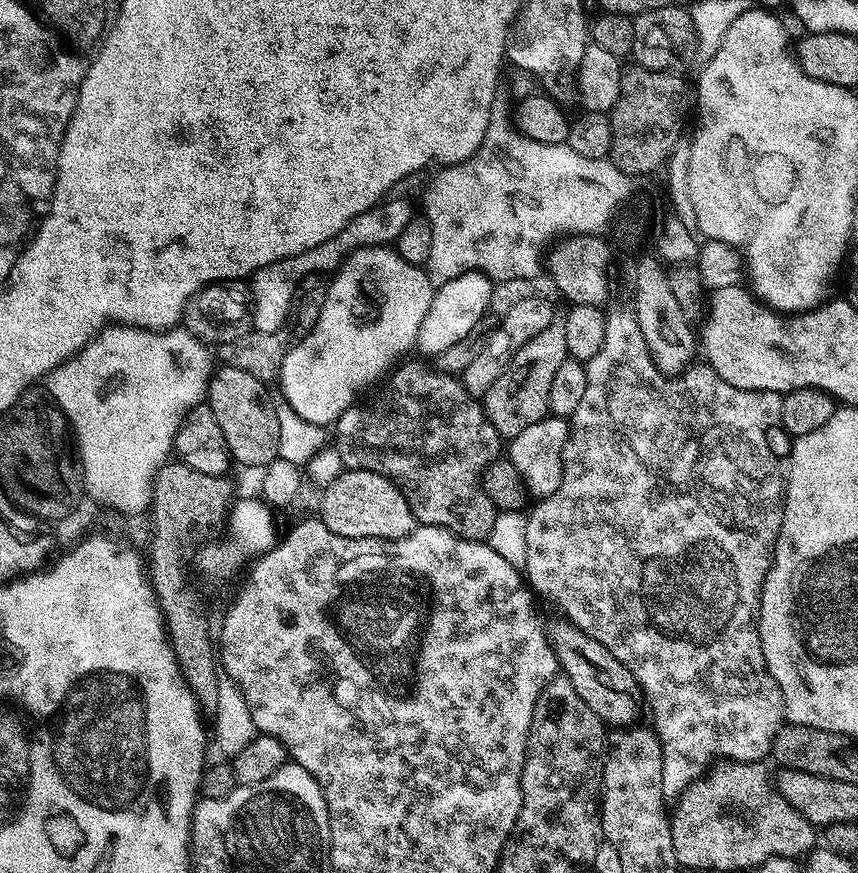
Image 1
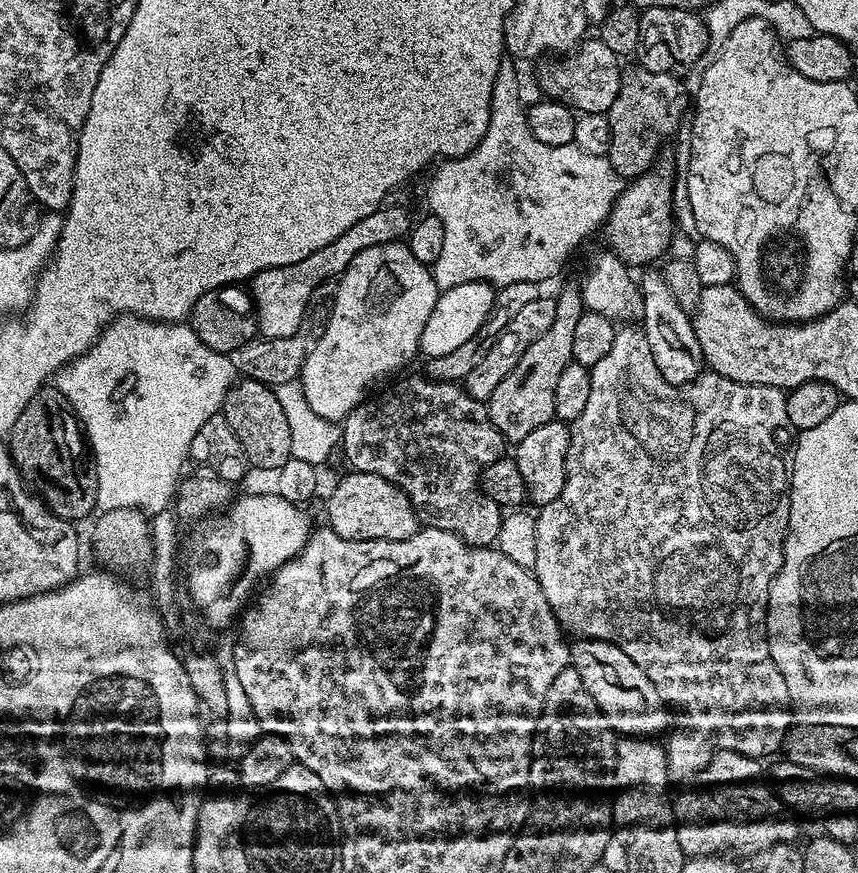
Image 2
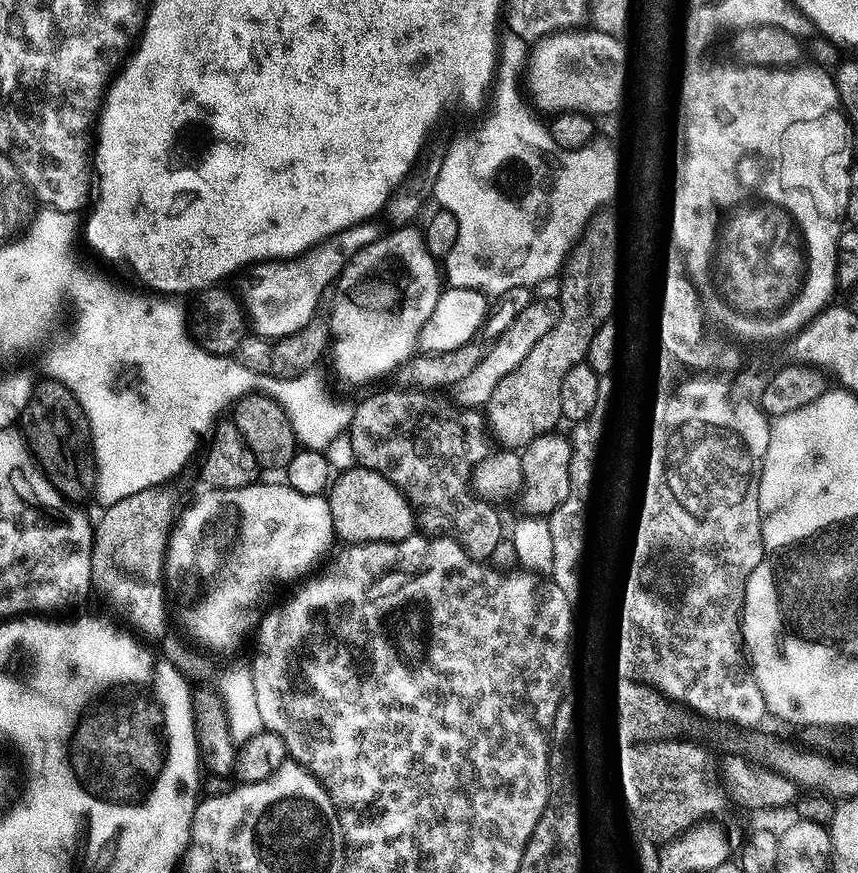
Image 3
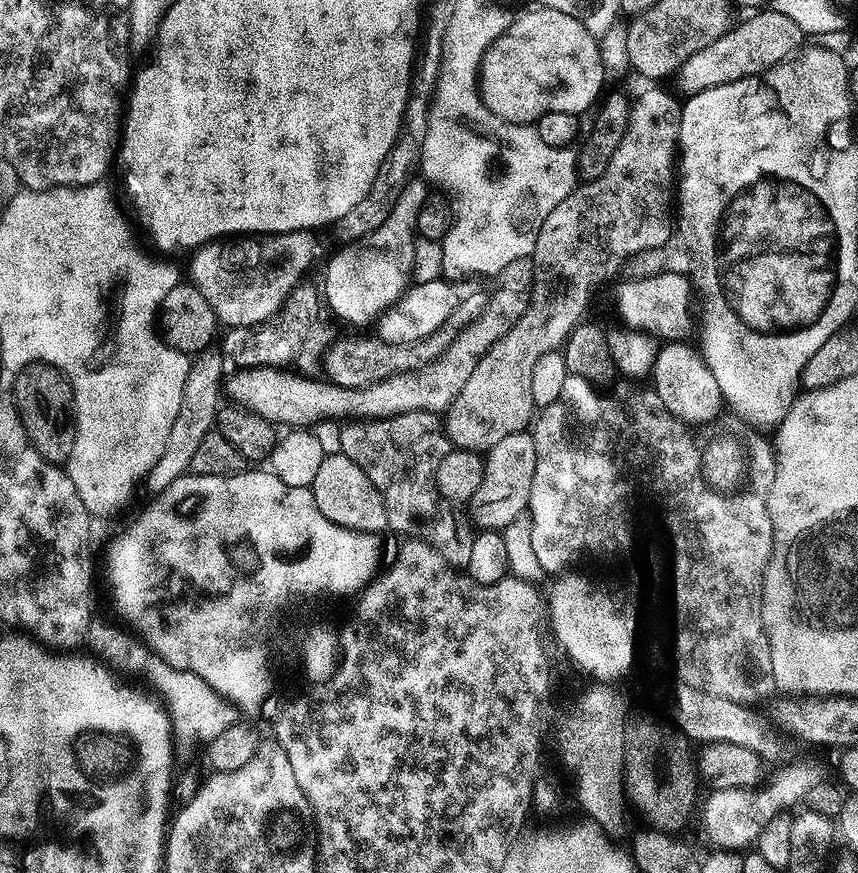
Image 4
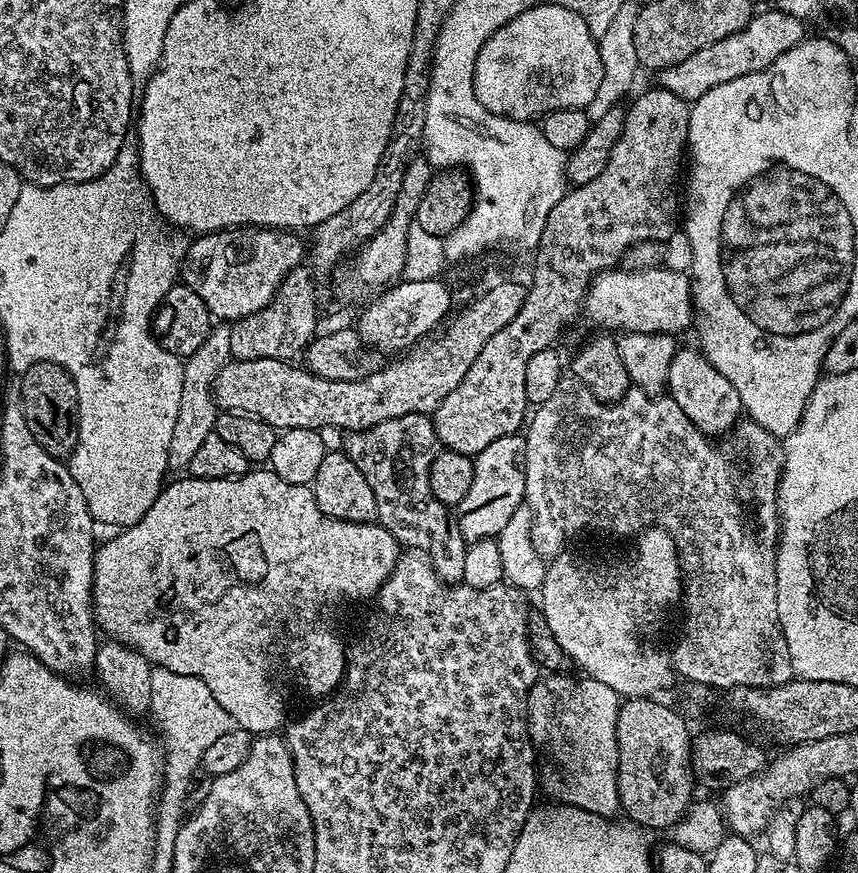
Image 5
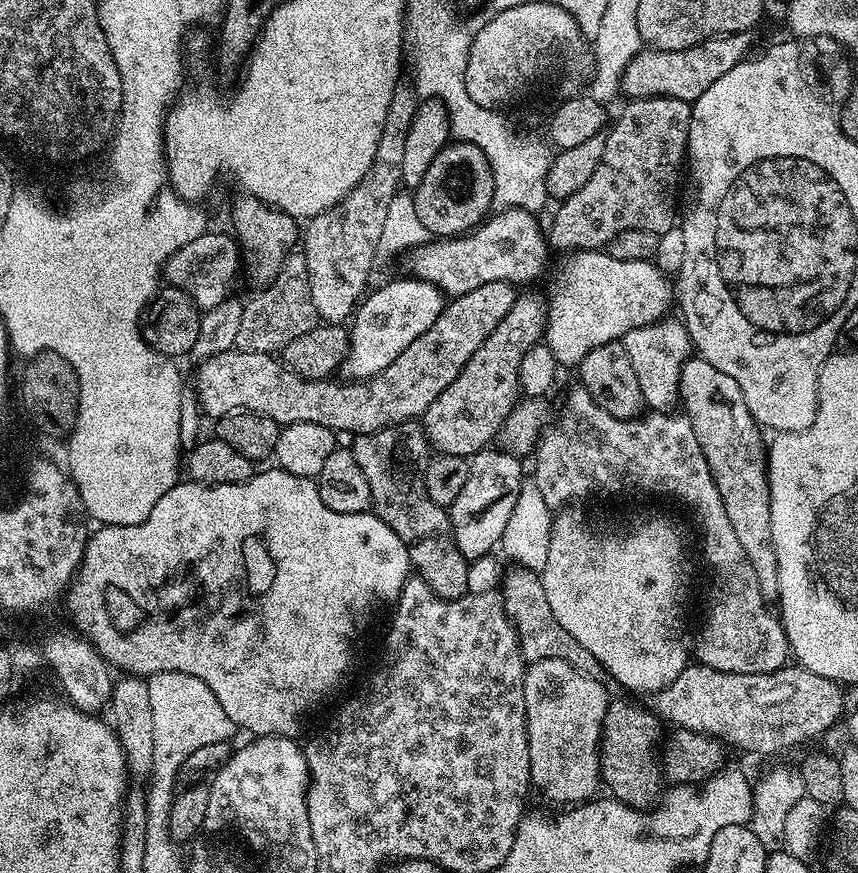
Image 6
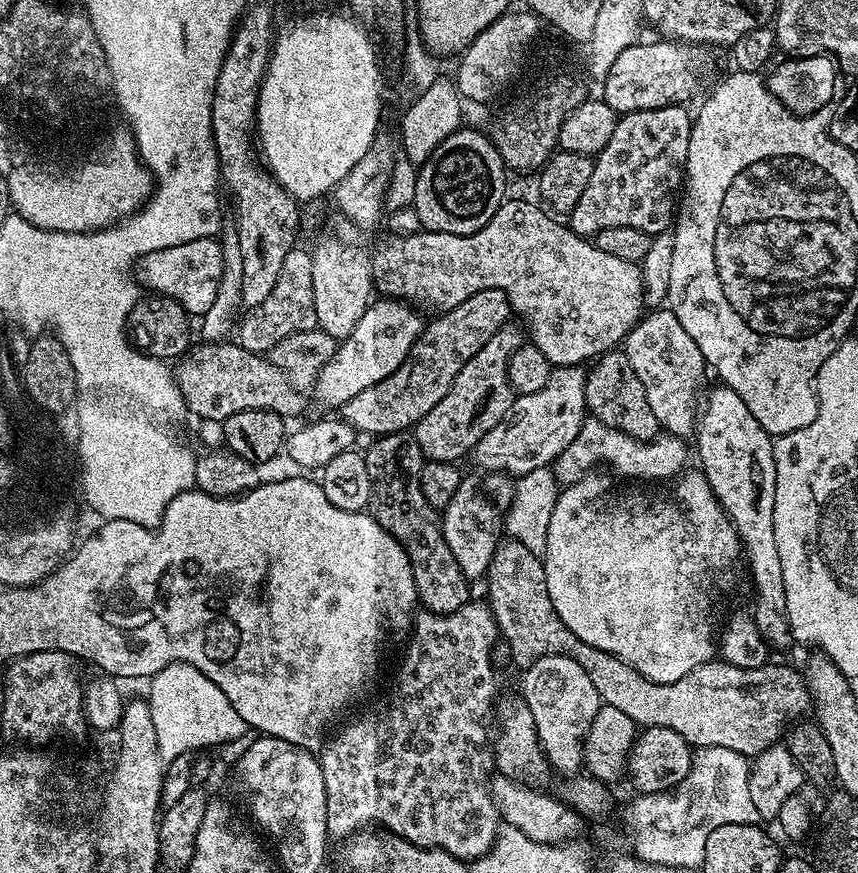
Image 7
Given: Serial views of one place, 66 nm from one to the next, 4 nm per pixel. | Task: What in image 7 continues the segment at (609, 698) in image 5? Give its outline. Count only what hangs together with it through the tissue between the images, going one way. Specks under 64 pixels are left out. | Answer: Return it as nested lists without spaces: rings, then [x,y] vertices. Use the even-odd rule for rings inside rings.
[[[543,656],[523,676],[522,699],[530,714],[534,714],[534,726],[547,763],[560,772],[568,772],[564,774],[579,773],[584,758],[583,739],[602,703],[598,690],[594,690],[594,682],[590,682],[590,674],[569,656]]]

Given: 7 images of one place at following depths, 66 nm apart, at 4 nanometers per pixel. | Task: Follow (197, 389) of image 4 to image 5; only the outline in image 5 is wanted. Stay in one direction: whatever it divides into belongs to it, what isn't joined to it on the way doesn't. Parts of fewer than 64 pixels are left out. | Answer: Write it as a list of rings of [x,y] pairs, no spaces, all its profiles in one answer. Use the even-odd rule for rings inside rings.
[[[213,323],[206,342],[202,342],[202,346],[198,346],[198,350],[194,350],[194,354],[190,354],[183,361],[182,402],[178,402],[178,422],[174,422],[174,434],[170,438],[170,446],[168,447],[169,469],[187,469],[191,458],[198,451],[198,446],[205,441],[207,435],[214,432],[218,415],[214,381],[217,372],[224,367],[226,361],[232,356],[230,350],[231,333],[231,323]]]

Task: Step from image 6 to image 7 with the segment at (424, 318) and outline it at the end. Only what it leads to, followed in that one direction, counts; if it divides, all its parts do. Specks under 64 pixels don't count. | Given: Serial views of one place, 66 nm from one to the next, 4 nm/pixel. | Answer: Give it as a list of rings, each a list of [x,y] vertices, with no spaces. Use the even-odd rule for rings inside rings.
[[[376,298],[358,318],[354,330],[345,340],[339,341],[336,353],[330,358],[310,387],[311,394],[316,395],[320,404],[336,404],[343,406],[347,400],[362,394],[370,386],[382,382],[408,357],[408,351],[424,331],[426,324],[415,312],[417,309],[411,303],[399,298]]]

